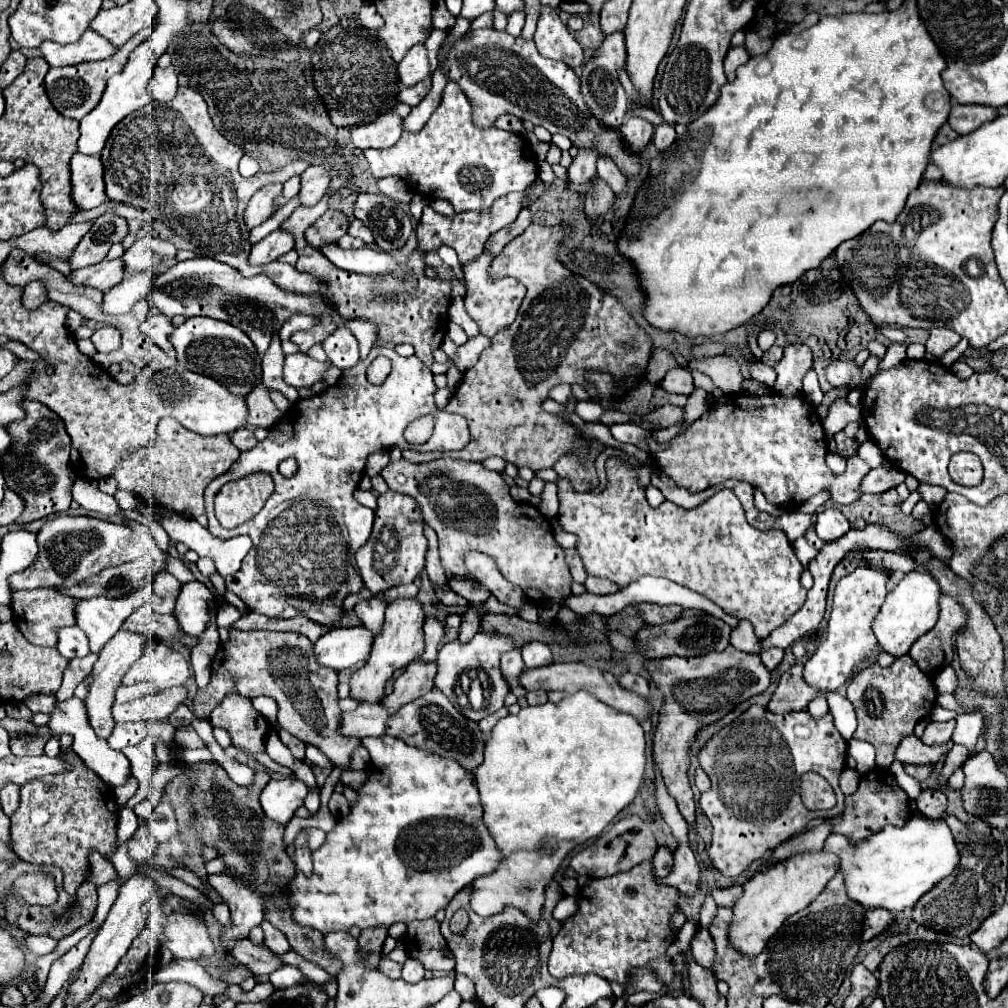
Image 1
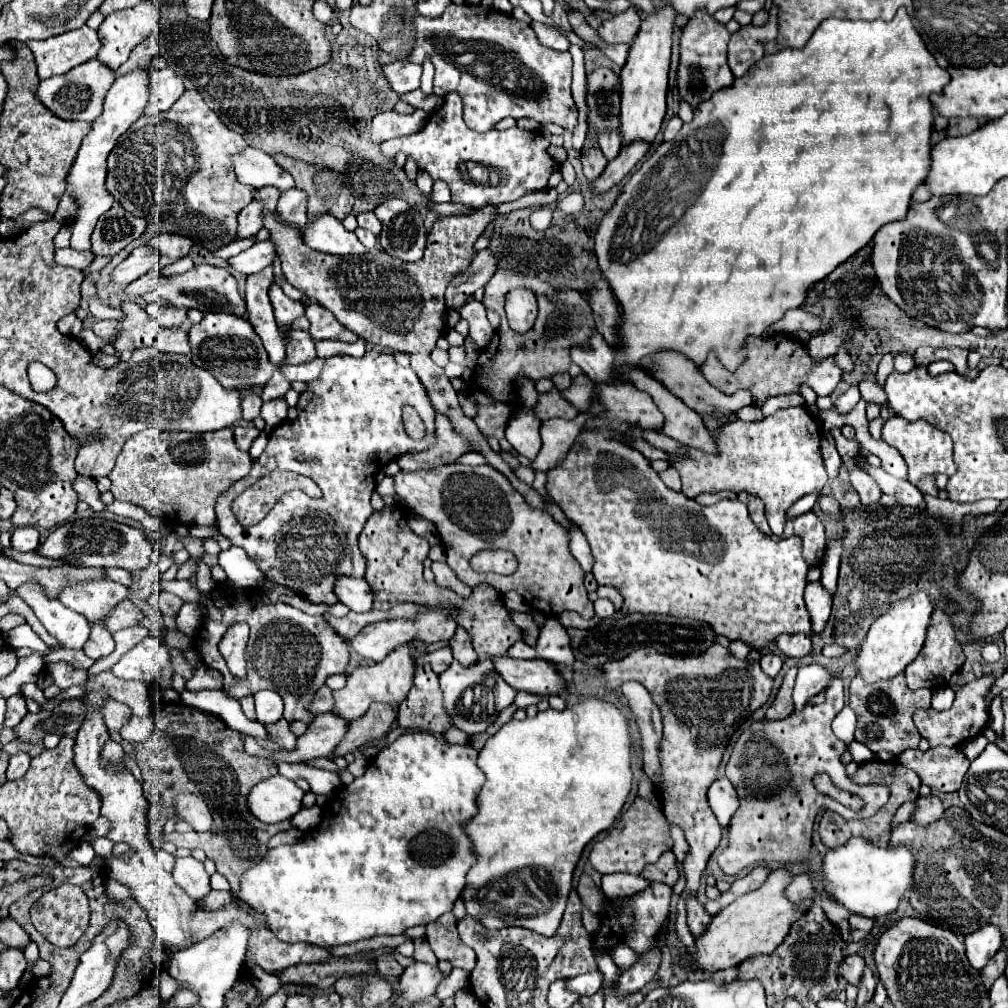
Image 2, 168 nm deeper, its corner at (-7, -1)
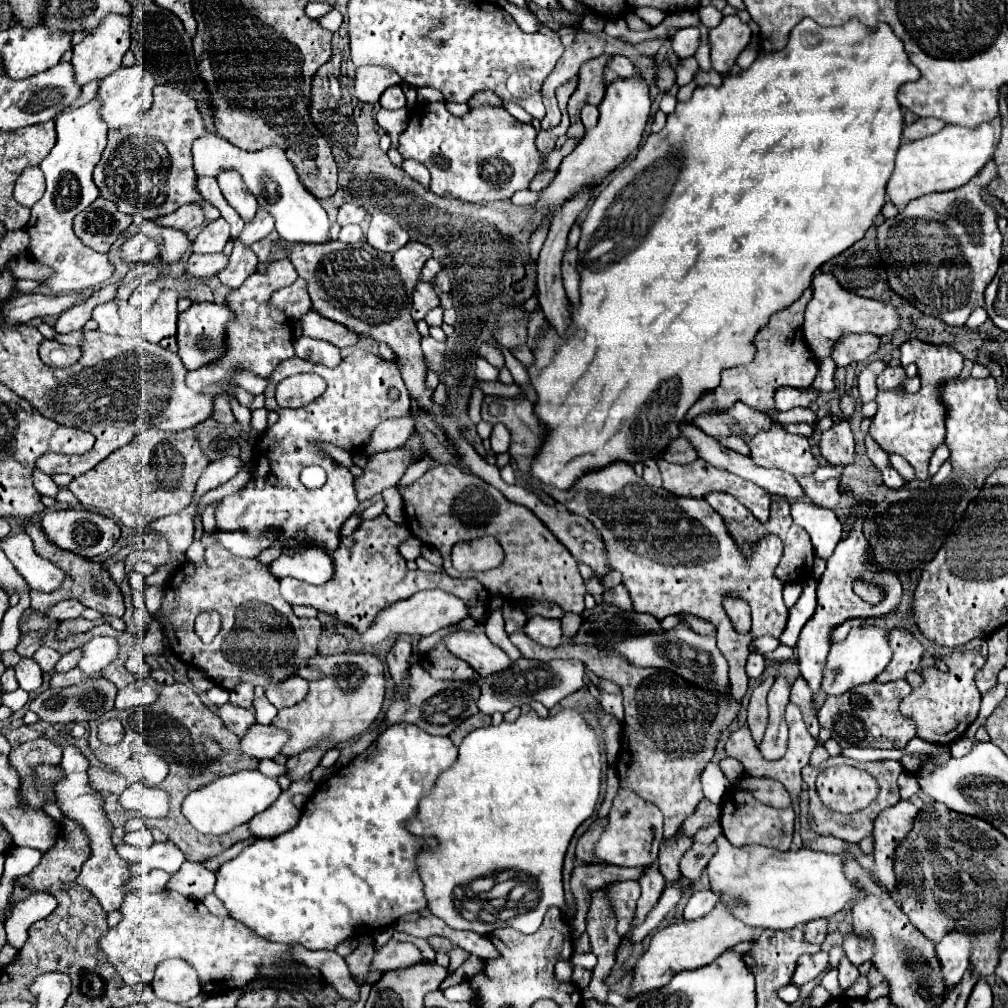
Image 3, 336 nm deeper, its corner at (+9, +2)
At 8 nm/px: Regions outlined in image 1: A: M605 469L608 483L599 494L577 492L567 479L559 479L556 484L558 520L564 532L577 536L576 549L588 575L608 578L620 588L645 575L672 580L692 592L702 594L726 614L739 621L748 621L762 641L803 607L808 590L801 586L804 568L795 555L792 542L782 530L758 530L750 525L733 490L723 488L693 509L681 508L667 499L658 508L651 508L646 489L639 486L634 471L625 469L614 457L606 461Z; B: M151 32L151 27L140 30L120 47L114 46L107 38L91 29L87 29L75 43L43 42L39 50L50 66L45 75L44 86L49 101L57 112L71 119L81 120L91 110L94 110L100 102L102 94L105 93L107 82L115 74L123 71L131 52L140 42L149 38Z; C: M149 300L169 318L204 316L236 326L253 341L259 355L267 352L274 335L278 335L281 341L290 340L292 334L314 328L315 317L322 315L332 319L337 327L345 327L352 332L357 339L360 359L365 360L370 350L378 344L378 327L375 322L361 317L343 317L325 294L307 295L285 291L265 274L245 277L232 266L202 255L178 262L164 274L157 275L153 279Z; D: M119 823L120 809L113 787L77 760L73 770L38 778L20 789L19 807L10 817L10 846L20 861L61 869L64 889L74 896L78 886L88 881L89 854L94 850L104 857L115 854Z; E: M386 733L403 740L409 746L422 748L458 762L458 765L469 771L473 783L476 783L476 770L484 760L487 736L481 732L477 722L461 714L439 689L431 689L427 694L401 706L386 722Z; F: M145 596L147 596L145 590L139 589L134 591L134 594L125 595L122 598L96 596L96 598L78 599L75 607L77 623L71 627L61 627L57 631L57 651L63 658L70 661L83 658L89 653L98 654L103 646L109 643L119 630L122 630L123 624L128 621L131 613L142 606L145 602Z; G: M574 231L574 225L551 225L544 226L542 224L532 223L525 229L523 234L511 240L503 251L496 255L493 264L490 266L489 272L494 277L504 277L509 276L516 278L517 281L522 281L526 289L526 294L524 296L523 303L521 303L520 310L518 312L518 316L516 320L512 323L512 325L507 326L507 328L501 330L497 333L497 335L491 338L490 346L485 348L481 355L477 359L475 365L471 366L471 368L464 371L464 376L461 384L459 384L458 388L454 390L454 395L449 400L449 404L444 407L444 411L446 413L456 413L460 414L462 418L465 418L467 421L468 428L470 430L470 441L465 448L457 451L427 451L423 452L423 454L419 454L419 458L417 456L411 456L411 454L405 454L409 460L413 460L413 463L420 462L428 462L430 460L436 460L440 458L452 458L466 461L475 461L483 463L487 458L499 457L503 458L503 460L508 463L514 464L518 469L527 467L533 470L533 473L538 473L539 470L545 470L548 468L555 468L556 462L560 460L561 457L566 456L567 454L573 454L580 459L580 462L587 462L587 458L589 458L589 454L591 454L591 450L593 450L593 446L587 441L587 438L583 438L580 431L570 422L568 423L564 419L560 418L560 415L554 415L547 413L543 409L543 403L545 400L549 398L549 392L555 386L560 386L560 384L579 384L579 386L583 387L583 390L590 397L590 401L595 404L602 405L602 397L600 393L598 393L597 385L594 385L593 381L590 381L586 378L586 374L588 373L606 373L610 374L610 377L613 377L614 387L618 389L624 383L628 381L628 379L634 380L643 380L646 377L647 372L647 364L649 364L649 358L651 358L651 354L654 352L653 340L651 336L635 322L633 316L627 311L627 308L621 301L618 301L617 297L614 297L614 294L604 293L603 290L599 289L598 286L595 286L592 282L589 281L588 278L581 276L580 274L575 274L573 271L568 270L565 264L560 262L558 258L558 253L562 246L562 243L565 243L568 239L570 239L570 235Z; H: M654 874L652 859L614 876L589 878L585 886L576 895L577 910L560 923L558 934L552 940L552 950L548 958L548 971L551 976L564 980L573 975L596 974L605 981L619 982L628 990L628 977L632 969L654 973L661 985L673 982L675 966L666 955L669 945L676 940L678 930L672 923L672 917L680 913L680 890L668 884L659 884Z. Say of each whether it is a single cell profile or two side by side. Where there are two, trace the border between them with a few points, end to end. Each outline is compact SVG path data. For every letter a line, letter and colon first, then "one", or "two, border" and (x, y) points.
A: one
B: two, border (118, 47), (115, 53), (104, 59), (50, 67)
C: two, border (314, 317), (307, 314), (295, 314), (278, 331), (278, 334)
D: one
E: one
F: two, border (75, 625), (86, 636), (90, 652)
G: one
H: one

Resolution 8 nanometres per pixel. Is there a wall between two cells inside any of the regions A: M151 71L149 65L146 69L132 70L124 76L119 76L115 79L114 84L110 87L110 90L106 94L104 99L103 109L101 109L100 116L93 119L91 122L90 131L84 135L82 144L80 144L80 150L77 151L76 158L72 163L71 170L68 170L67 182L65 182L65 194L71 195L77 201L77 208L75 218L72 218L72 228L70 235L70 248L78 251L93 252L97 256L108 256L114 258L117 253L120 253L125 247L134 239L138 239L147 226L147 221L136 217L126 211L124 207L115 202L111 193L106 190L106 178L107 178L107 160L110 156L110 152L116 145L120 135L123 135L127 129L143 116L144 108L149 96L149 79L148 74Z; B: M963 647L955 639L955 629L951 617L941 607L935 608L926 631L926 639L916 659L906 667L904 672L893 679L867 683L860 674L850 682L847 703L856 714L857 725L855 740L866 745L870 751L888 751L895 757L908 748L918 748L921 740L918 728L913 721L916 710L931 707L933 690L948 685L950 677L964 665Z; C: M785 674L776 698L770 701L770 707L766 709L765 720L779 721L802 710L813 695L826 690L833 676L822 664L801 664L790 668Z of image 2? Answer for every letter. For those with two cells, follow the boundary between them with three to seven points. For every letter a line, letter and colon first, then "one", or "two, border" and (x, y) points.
A: two, border (114, 201), (93, 226), (90, 236), (91, 251)
B: two, border (904, 672), (905, 683), (911, 689), (926, 687), (932, 690)
C: two, border (798, 667), (791, 695), (795, 710)

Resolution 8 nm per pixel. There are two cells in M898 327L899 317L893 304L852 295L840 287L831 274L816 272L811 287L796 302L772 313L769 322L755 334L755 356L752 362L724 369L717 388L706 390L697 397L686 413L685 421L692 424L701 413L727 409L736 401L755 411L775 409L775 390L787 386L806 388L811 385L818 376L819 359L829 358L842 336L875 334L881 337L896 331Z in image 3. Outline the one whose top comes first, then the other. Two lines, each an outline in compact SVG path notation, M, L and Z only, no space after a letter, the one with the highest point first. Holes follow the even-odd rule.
M816 272L813 275L811 289L813 289L813 297L805 311L803 338L816 359L829 358L842 336L875 334L881 337L896 331L899 327L898 313L893 304L852 295L851 292L840 287L831 274Z
M809 287L796 302L779 312L772 313L769 322L753 337L755 356L752 362L724 369L717 388L706 390L697 397L694 405L686 413L685 421L692 424L701 413L727 409L736 401L750 406L755 411L775 409L773 402L775 390L787 386L806 388L811 385L818 376L820 367L819 359L812 355L803 338L805 311L812 297L813 289Z

